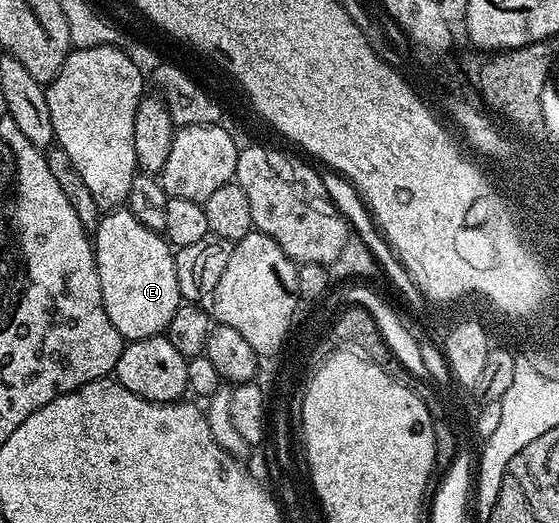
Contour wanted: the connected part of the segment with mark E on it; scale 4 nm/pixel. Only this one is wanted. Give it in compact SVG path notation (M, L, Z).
M121 206L101 215L94 233L94 251L98 282L102 282L102 302L110 322L114 322L114 330L118 330L118 334L128 342L161 335L167 329L170 318L174 318L174 310L178 310L182 302L172 245L161 233L138 222L138 218L134 218L134 214L127 207Z

